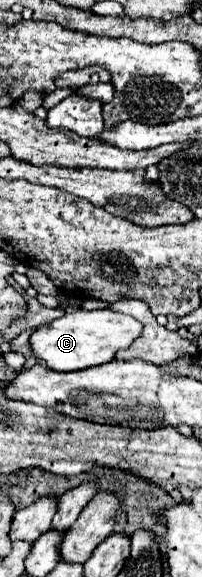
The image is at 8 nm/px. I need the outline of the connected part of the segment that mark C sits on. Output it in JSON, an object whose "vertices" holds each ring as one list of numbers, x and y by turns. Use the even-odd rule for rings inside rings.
{"vertices":[[111,309,105,311,67,311,63,317,35,329,31,335,33,353,43,359,53,371,81,371,87,367,103,365,115,359,119,349,127,349,143,331,143,325,131,315,117,313]]}

